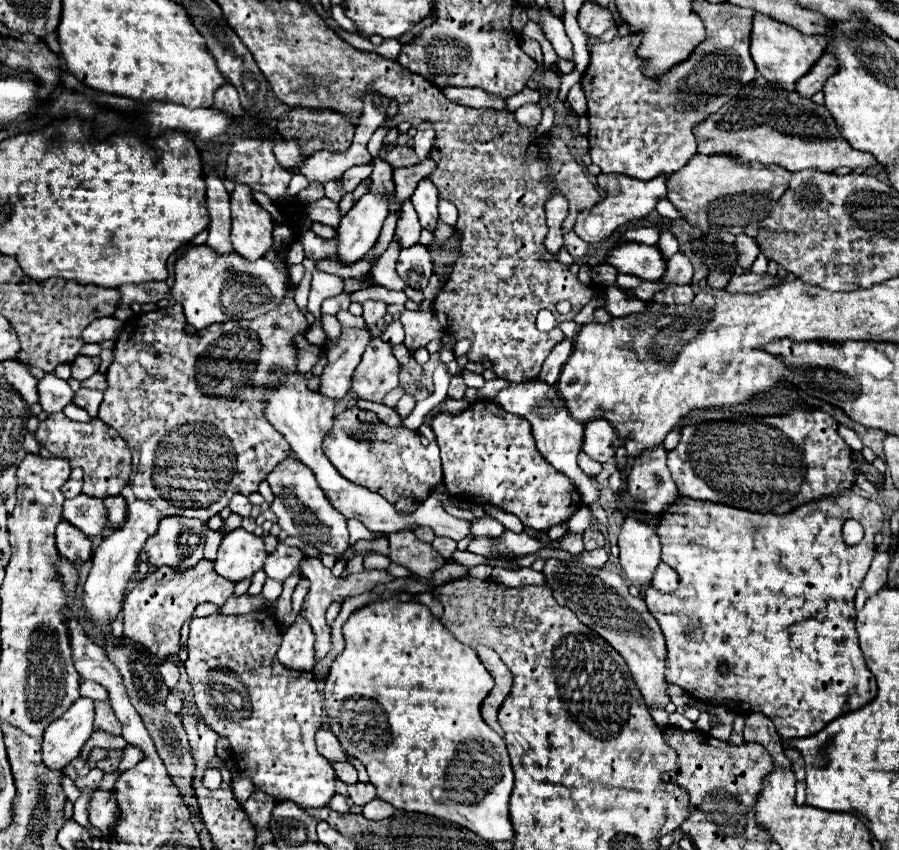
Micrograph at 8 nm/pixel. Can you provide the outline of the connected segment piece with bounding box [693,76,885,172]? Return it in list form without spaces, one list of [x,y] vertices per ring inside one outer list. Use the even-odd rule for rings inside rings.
[[[757,76],[751,84],[739,90],[737,96],[733,96],[715,116],[709,116],[703,124],[699,124],[695,130],[699,148],[699,154],[731,154],[737,156],[741,162],[761,162],[761,164],[779,164],[789,172],[799,172],[805,168],[815,168],[819,172],[833,172],[839,166],[847,166],[851,170],[865,168],[865,170],[879,170],[883,172],[883,164],[875,160],[869,152],[859,152],[843,140],[835,118],[831,118],[829,110],[825,106],[815,104],[809,98],[801,98],[797,92],[781,90],[775,84],[769,84],[763,76]]]

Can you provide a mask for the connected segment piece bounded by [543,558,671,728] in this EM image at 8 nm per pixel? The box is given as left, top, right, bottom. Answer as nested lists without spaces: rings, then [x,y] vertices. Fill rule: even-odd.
[[[551,558],[545,560],[543,574],[547,578],[547,584],[553,588],[555,600],[571,608],[585,626],[595,630],[623,656],[655,724],[659,728],[669,726],[669,714],[663,708],[663,704],[671,702],[667,694],[671,684],[667,684],[665,680],[667,646],[659,622],[651,616],[645,600],[641,596],[631,596],[627,582],[617,572],[611,572],[607,568],[591,568],[579,562],[561,562]]]

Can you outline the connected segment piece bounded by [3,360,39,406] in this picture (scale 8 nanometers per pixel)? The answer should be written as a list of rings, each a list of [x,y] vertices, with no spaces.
[[[7,360],[3,366],[5,366],[7,382],[25,398],[25,402],[29,406],[35,404],[37,398],[39,398],[39,394],[37,394],[39,380],[35,376],[31,376],[27,372],[27,368],[21,362],[17,362],[17,360]]]

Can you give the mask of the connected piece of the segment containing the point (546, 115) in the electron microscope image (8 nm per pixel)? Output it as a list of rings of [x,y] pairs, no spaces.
[[[547,107],[543,110],[542,120],[536,127],[536,132],[538,134],[548,133],[553,126],[554,120],[554,110],[552,107]]]

